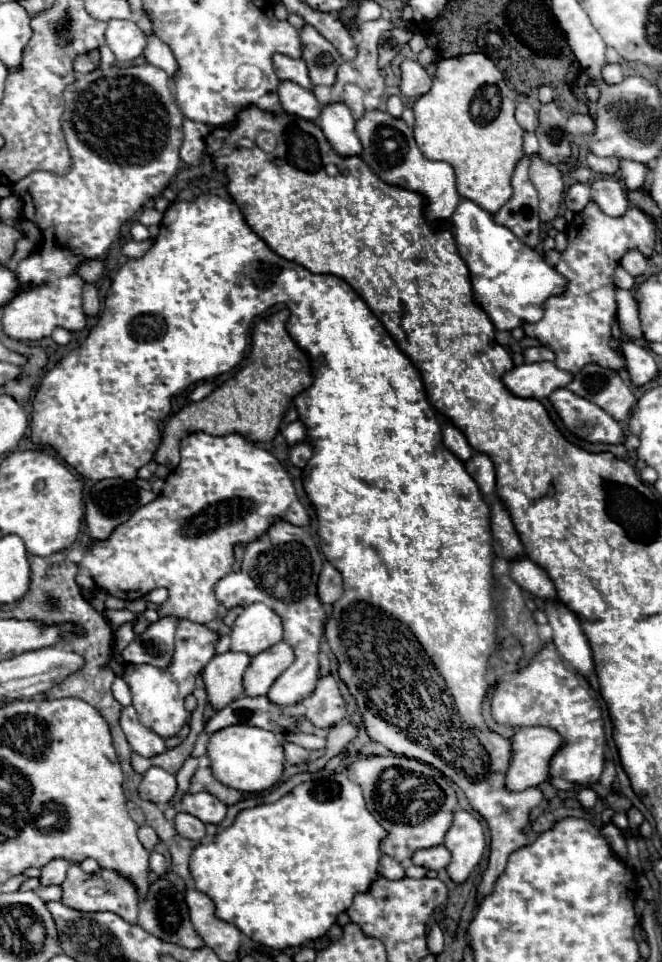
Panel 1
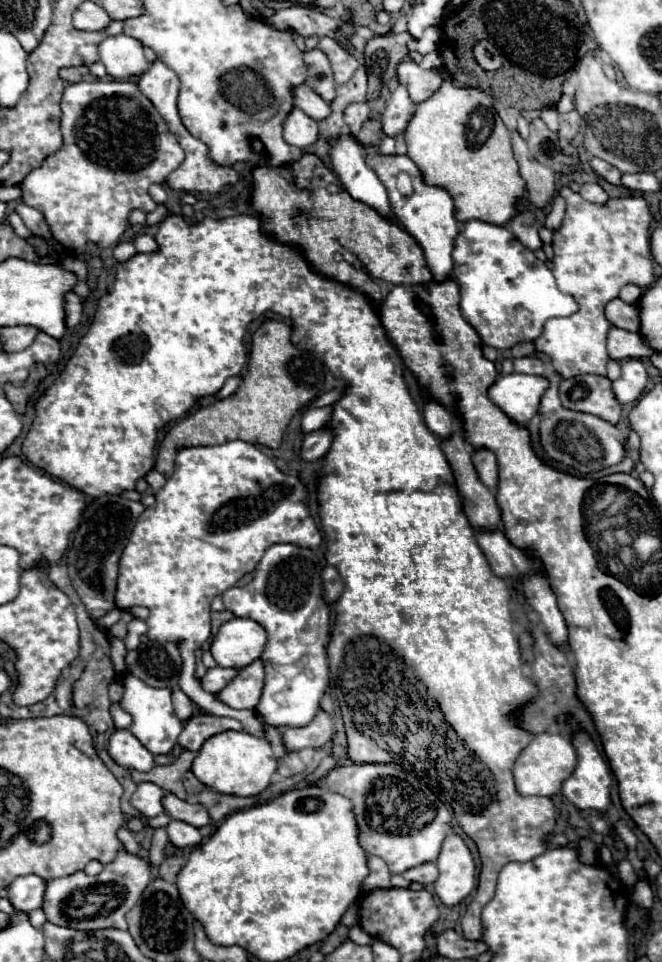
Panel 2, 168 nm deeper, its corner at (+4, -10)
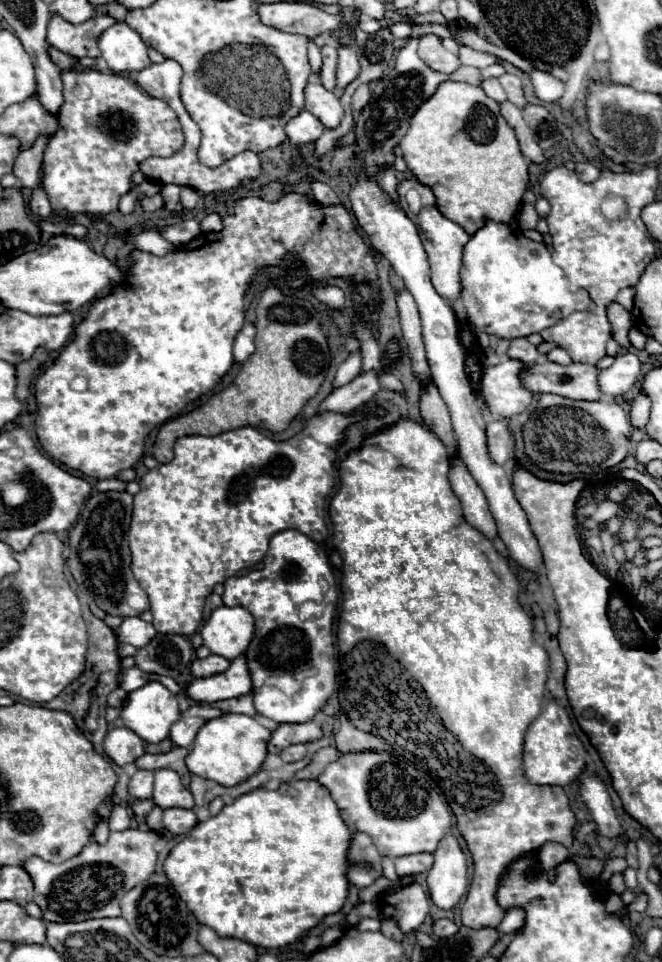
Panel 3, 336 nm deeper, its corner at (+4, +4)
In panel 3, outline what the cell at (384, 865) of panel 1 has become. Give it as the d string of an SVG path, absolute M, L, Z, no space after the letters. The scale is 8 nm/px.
M355 832L351 848L349 848L347 862L349 862L347 878L357 888L367 888L379 876L383 876L381 854L377 852L373 840L363 832Z

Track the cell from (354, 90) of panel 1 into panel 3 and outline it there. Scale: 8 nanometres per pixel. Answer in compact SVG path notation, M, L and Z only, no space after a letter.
M361 84L361 86L355 90L355 94L353 94L351 108L353 108L355 112L359 112L359 110L363 110L363 108L369 104L369 100L371 100L371 90L369 90L367 84Z

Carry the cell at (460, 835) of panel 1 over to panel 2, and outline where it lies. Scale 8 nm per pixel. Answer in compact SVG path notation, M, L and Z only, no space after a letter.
M451 834L443 840L437 868L439 878L435 880L435 894L445 906L457 906L471 894L475 886L473 856L457 834Z

